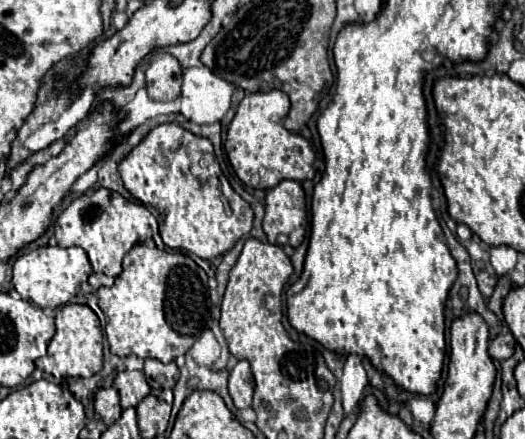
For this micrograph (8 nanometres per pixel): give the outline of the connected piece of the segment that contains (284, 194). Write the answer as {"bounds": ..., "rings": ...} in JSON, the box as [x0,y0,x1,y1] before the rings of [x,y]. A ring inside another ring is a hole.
{"bounds":[263,179,307,247],"rings":[[[285,179],[269,189],[265,197],[263,231],[271,244],[279,233],[289,237],[289,245],[297,247],[307,231],[307,201],[299,181]]]}

